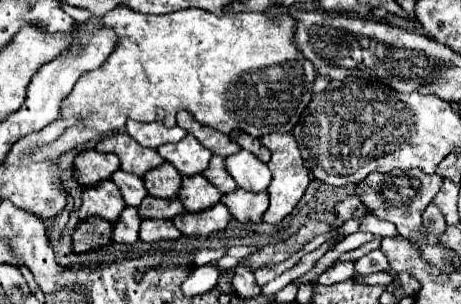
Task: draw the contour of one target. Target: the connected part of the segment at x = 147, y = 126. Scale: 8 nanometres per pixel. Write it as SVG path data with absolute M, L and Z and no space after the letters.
M132 119L126 123L126 131L142 147L150 147L150 149L158 149L160 145L166 145L166 143L178 143L180 139L186 137L186 131L178 125L168 129L160 123L140 123L140 121L132 121Z

